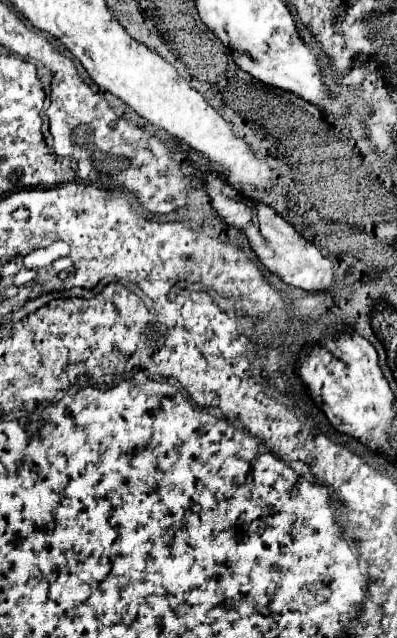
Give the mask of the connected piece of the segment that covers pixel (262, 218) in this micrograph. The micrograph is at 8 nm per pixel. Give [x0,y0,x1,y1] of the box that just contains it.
[208,172,332,292]

